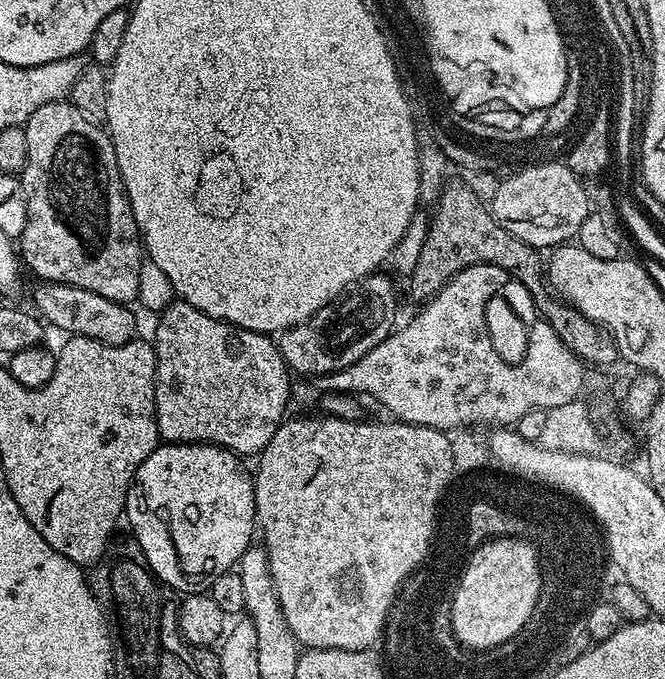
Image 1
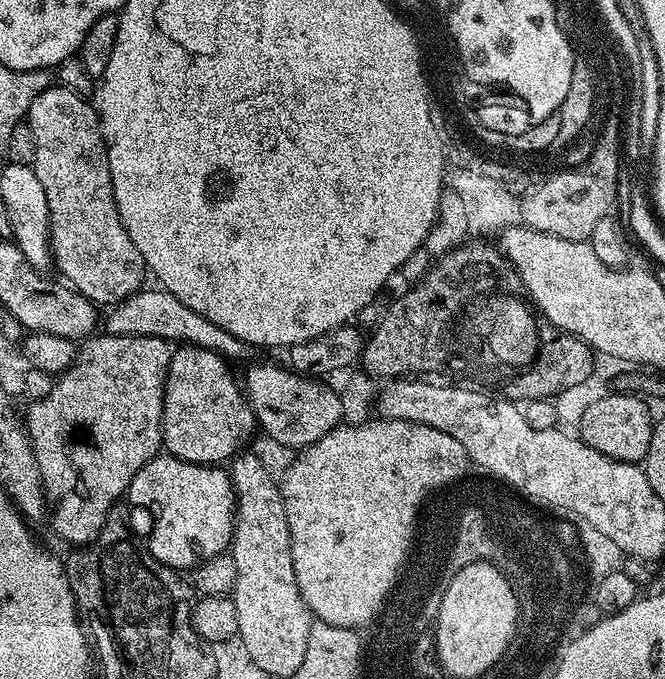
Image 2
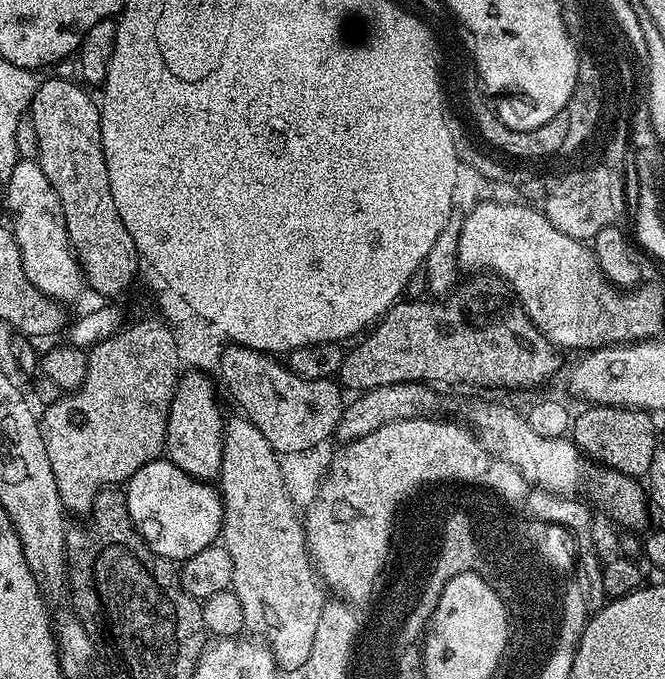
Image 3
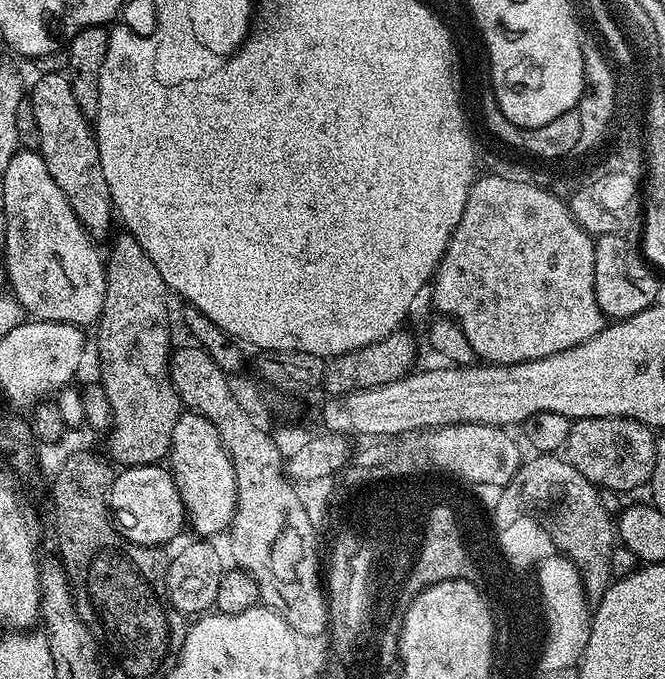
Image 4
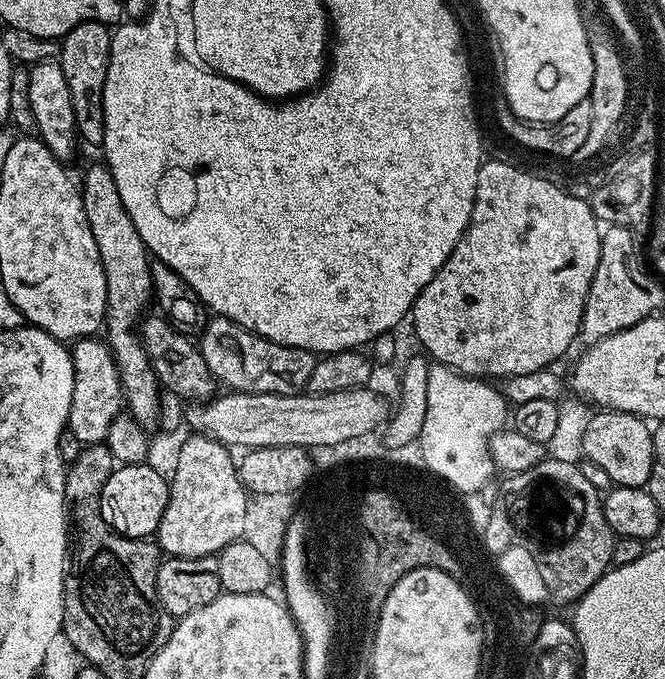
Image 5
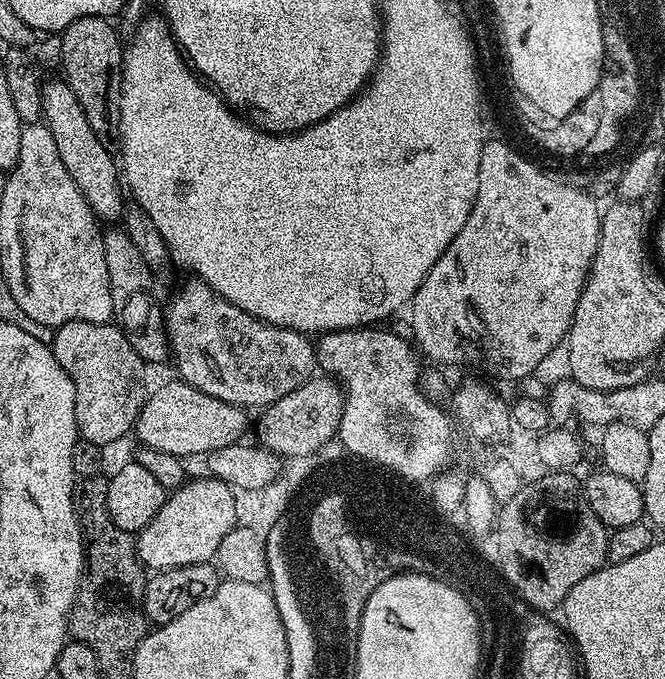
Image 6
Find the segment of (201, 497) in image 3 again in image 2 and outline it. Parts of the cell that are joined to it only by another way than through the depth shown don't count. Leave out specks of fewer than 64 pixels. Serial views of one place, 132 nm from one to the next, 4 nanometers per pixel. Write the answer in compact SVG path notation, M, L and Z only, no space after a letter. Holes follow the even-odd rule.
M157 454L134 474L126 500L133 509L149 508L156 515L146 547L167 568L192 570L201 560L229 551L232 529L236 527L236 491L223 467L191 464L177 456Z

